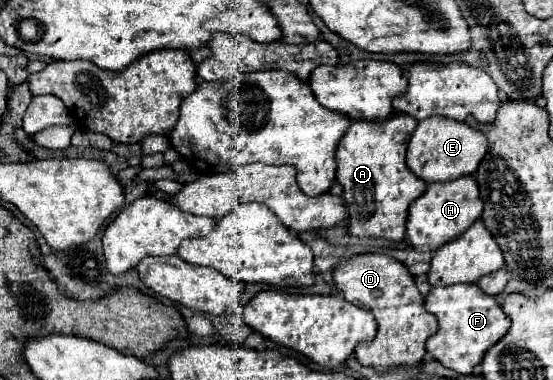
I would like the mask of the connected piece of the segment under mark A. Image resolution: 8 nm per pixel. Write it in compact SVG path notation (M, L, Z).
M392 115L384 123L354 121L342 137L336 151L336 179L344 189L342 201L348 209L348 235L382 237L396 243L406 237L408 205L428 187L406 165L408 137L412 137L416 125L418 121L408 115Z

